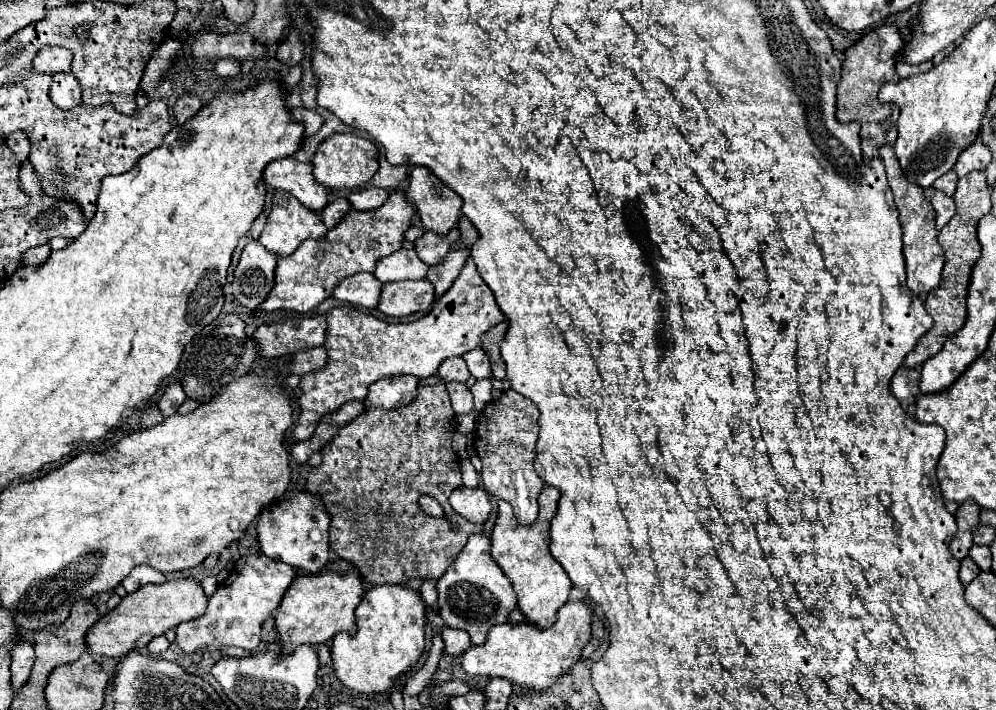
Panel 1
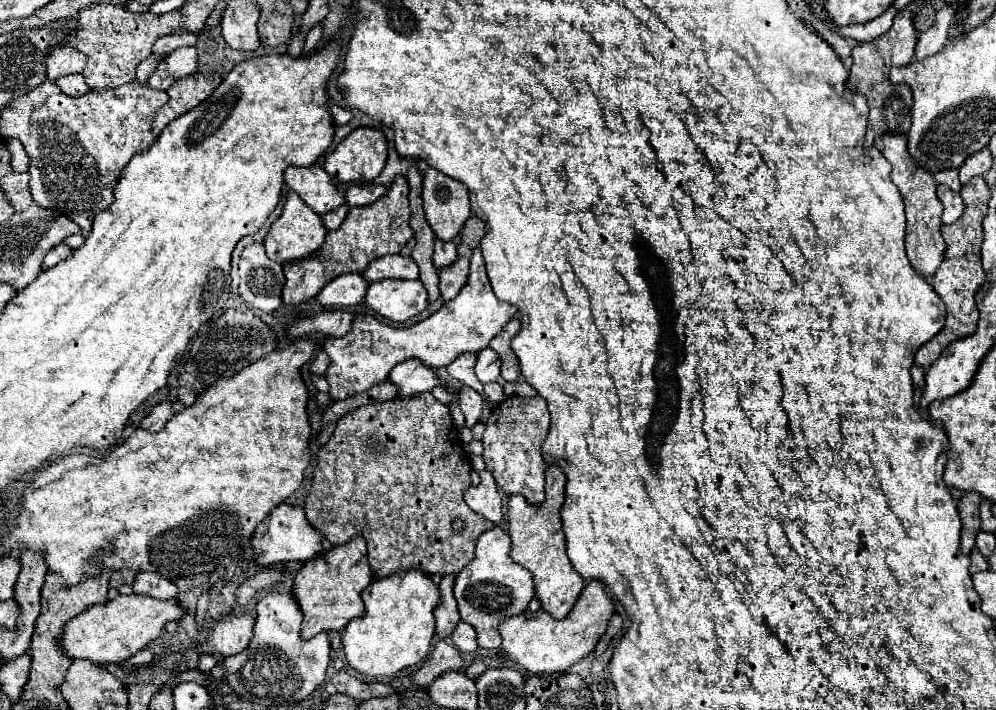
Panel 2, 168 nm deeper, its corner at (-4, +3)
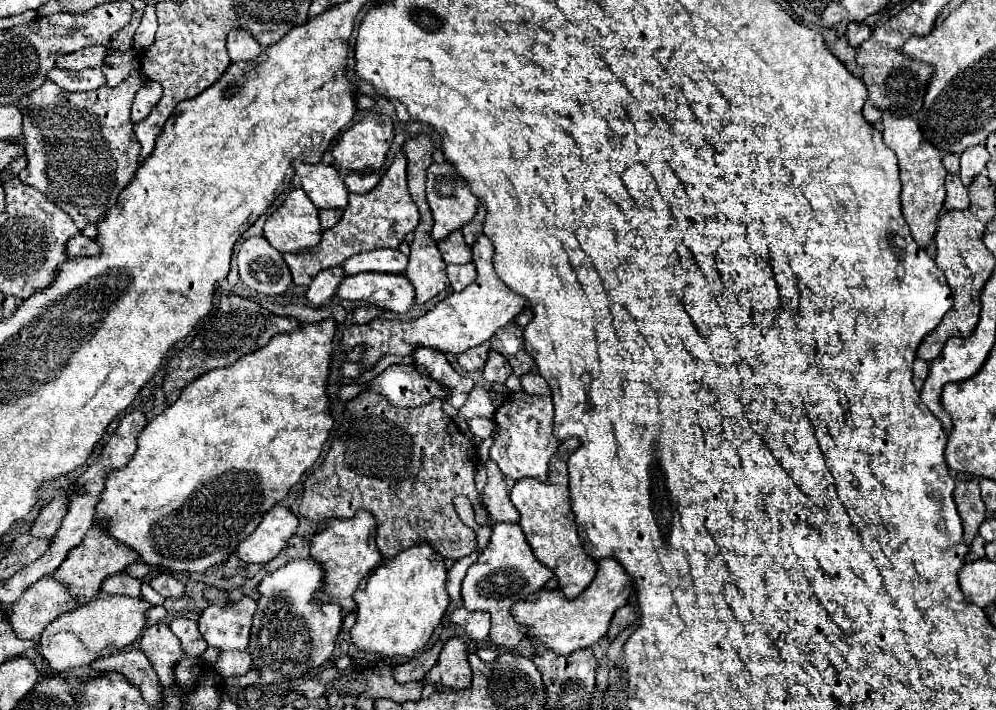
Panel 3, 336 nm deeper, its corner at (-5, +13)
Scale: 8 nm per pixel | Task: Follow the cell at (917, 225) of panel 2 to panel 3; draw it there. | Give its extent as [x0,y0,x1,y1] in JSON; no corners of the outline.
[881,112,947,248]

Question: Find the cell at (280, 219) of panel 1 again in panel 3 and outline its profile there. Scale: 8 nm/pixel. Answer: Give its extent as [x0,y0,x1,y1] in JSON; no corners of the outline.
[265,188,321,252]

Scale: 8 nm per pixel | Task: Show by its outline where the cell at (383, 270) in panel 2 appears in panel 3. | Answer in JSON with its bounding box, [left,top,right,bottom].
[343,250,409,274]

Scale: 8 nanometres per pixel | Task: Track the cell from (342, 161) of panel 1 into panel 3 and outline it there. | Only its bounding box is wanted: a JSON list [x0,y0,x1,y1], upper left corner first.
[333,112,393,172]

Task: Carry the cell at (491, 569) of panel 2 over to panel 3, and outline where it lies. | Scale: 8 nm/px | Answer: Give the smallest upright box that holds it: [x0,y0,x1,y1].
[461,522,553,648]

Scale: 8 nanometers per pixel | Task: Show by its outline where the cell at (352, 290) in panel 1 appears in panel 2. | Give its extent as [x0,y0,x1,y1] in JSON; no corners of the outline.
[316,274,368,308]

